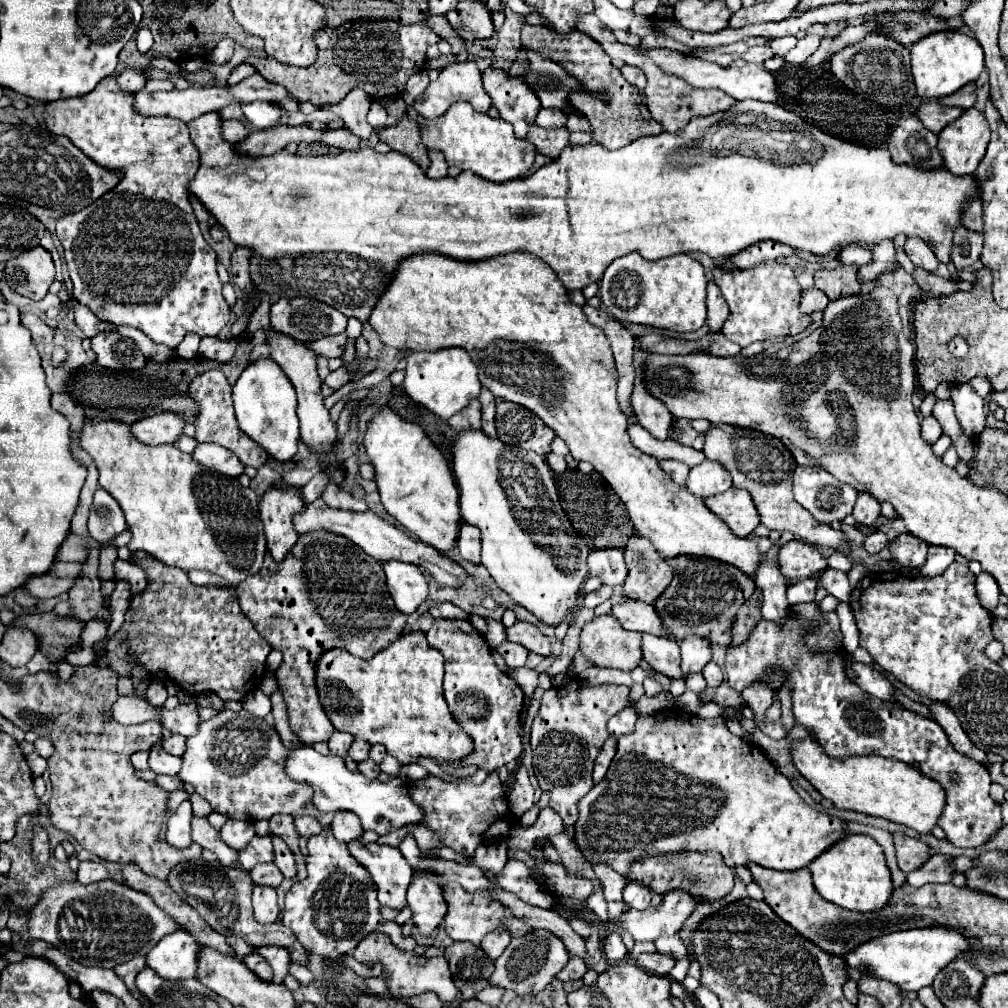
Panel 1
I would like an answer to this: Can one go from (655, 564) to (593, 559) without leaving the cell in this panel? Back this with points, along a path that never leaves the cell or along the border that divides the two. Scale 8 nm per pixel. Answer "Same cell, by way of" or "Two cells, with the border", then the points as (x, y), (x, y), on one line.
Two cells, with the border (619, 589), (621, 585), (624, 583), (624, 580), (627, 580), (628, 577), (628, 569), (627, 564), (624, 560), (623, 549)

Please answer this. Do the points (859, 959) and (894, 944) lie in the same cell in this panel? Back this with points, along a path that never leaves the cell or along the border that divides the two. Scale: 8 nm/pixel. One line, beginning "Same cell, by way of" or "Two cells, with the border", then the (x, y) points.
Same cell, by way of (879, 958)

